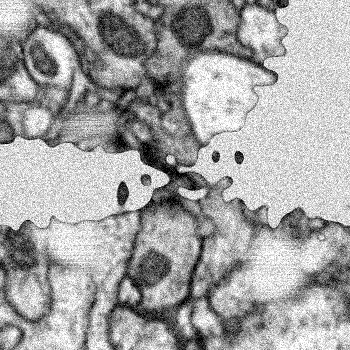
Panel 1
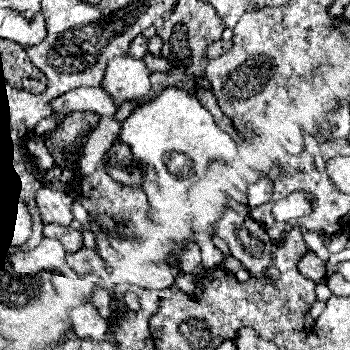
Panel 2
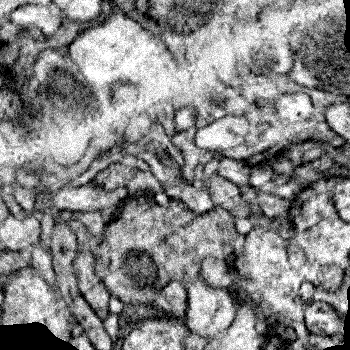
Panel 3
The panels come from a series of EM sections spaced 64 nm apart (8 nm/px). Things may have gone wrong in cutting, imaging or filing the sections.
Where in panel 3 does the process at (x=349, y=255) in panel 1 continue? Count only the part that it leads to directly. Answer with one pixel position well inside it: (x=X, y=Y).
(x=21, y=231)

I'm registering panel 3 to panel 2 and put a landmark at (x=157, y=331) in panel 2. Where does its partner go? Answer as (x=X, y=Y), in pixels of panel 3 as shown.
(x=104, y=262)

